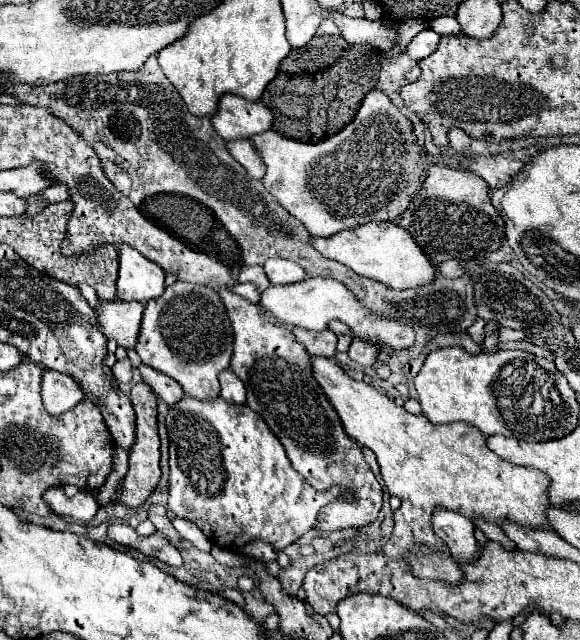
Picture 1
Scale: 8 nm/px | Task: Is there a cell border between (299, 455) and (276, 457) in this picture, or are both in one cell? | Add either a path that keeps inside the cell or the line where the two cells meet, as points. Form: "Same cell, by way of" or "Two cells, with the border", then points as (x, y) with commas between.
Two cells, with the border (264, 420), (284, 446), (288, 459), (296, 468), (296, 471), (302, 475), (305, 482), (310, 483), (314, 489), (318, 490)

